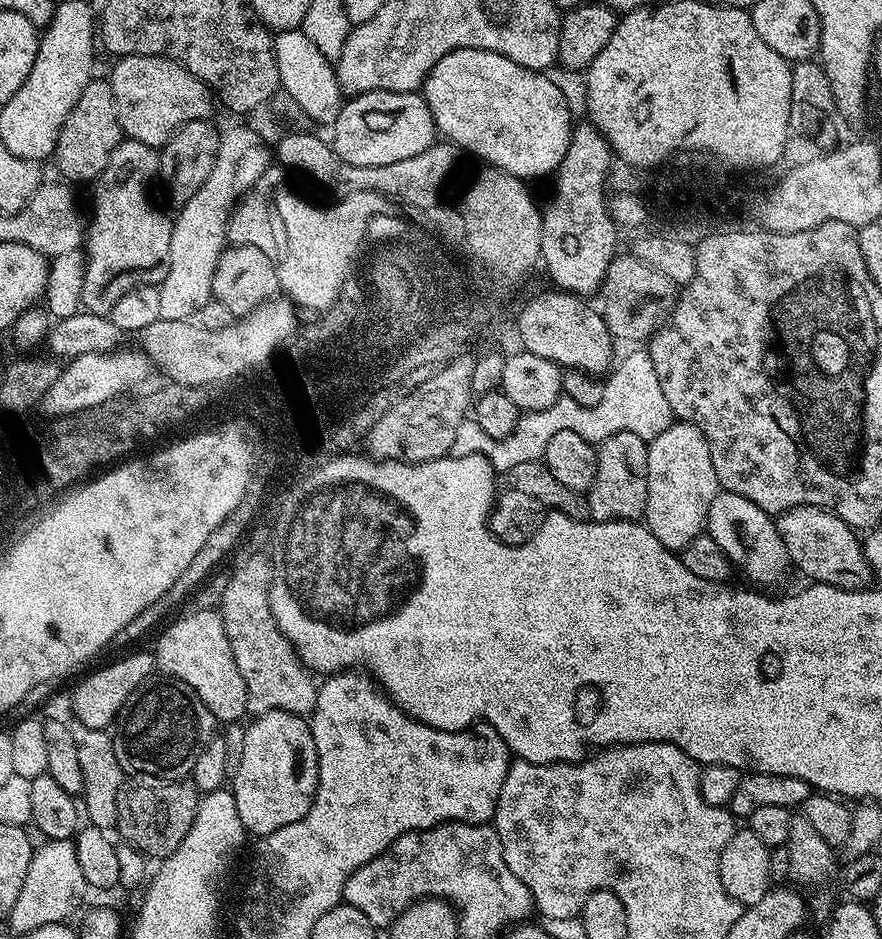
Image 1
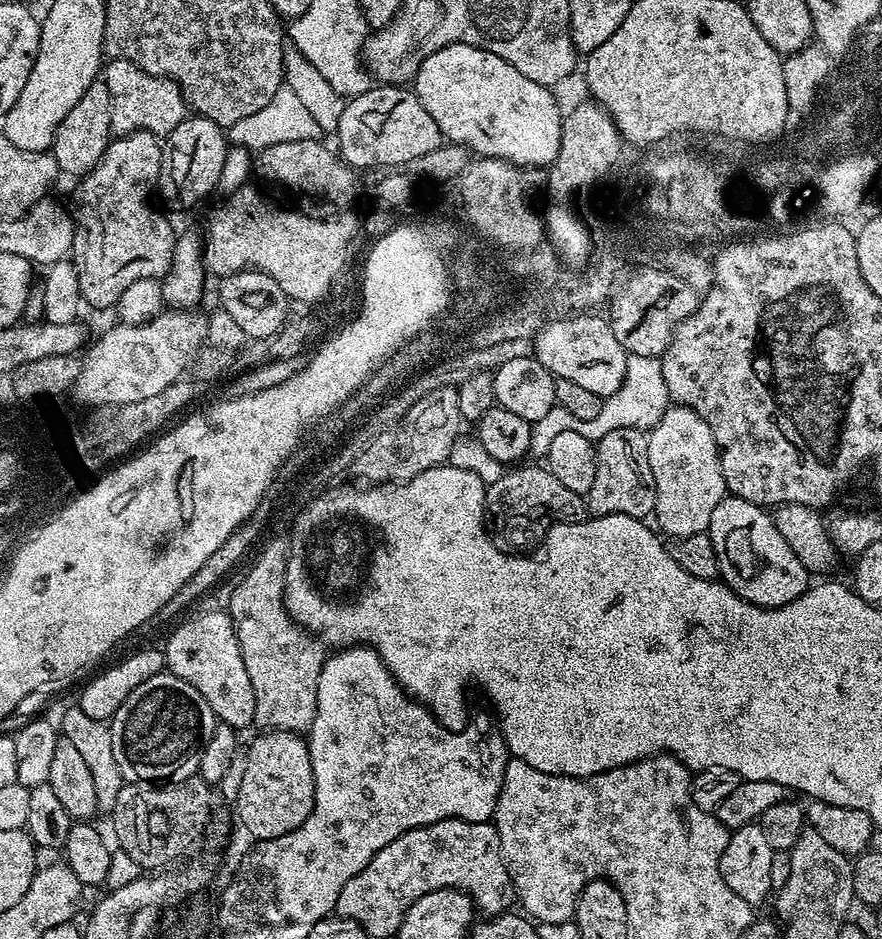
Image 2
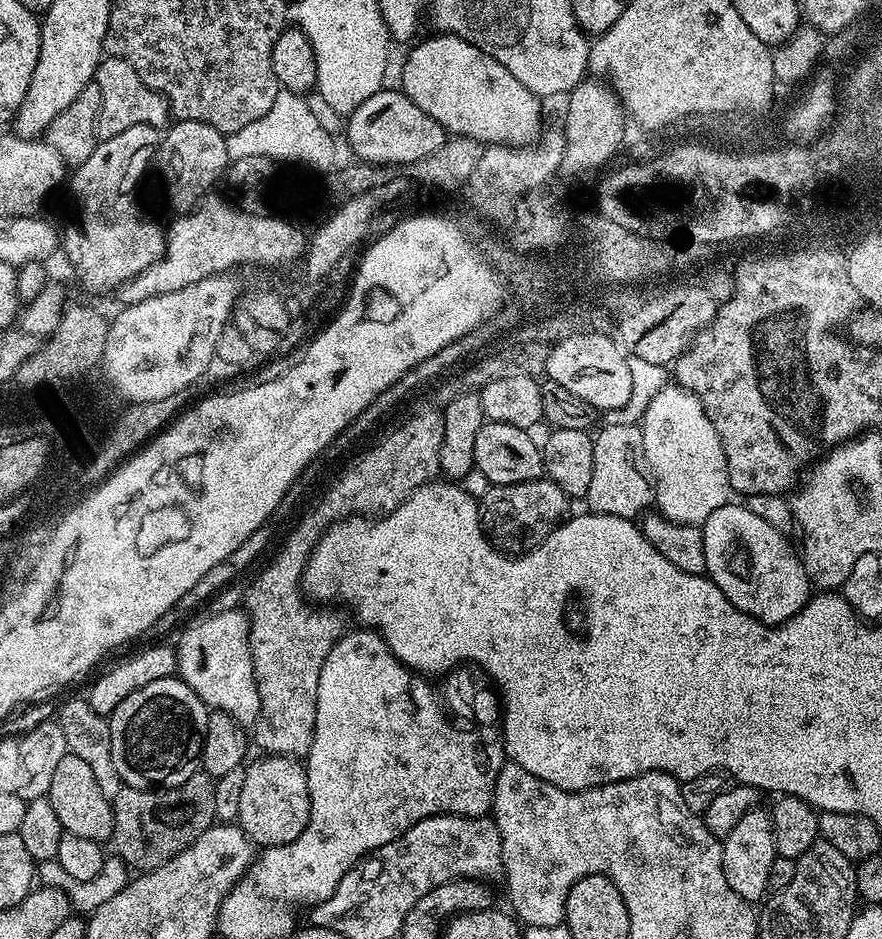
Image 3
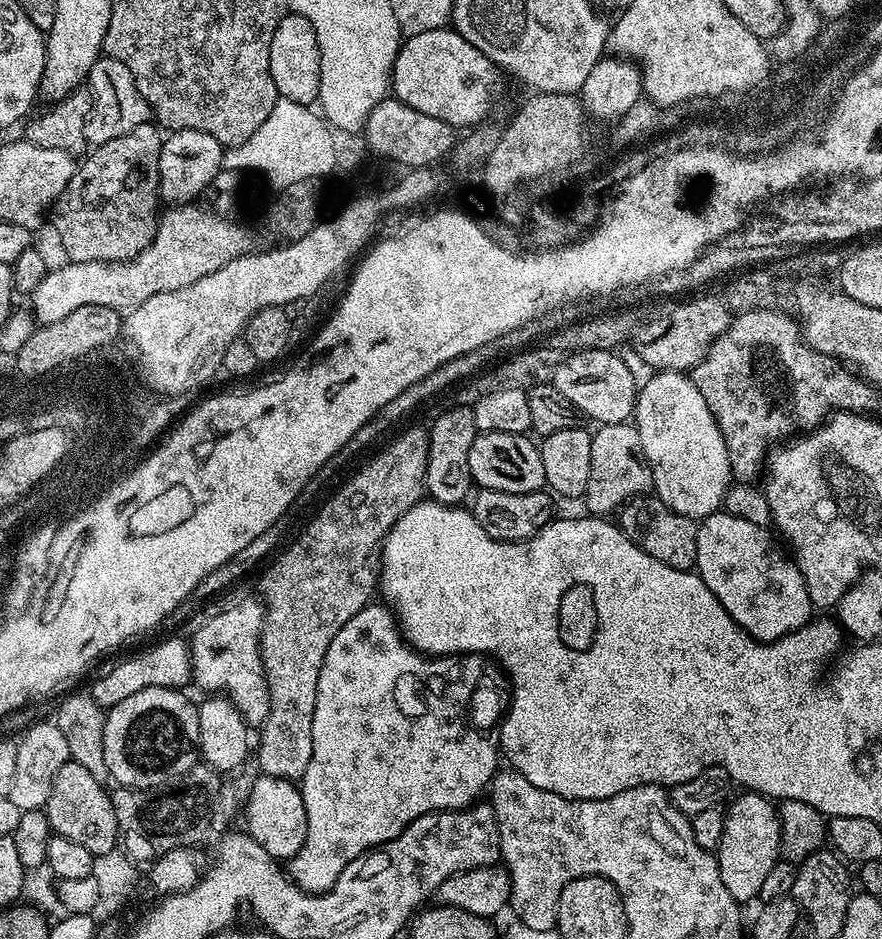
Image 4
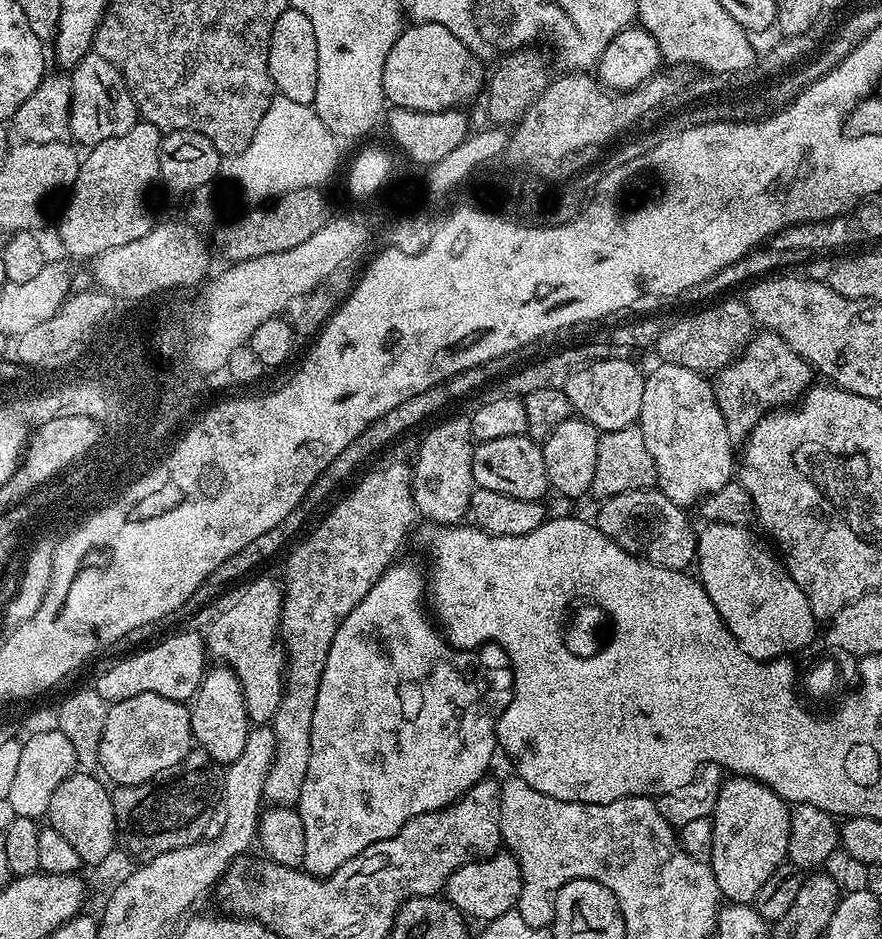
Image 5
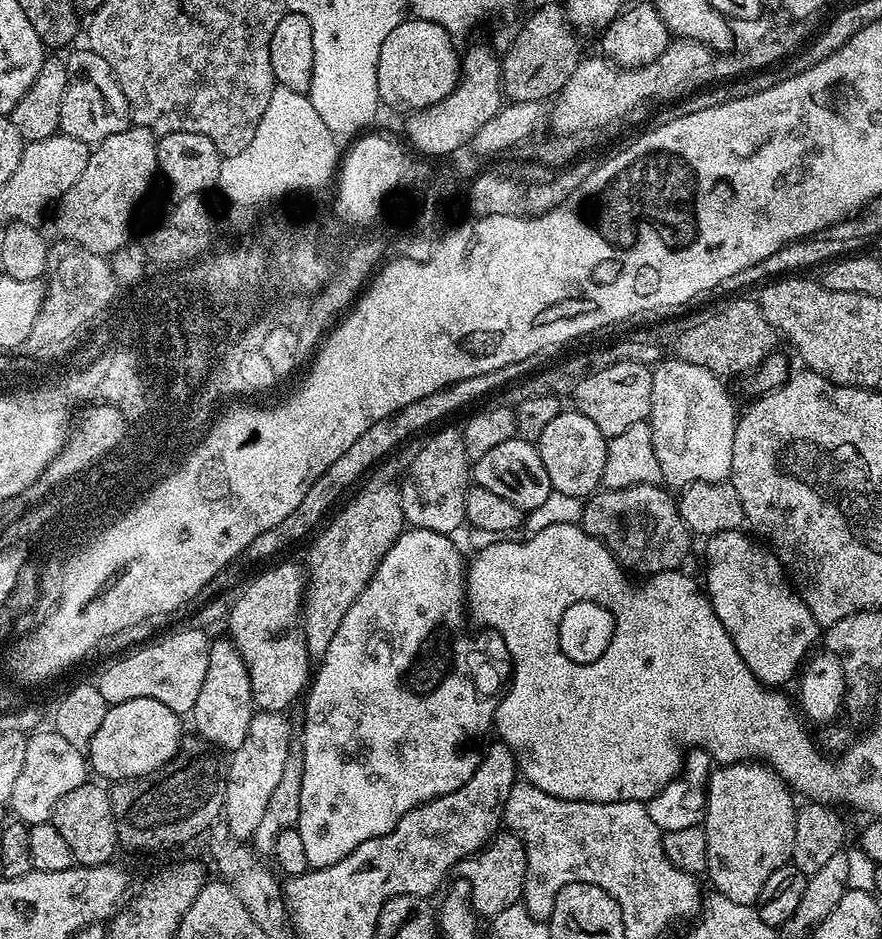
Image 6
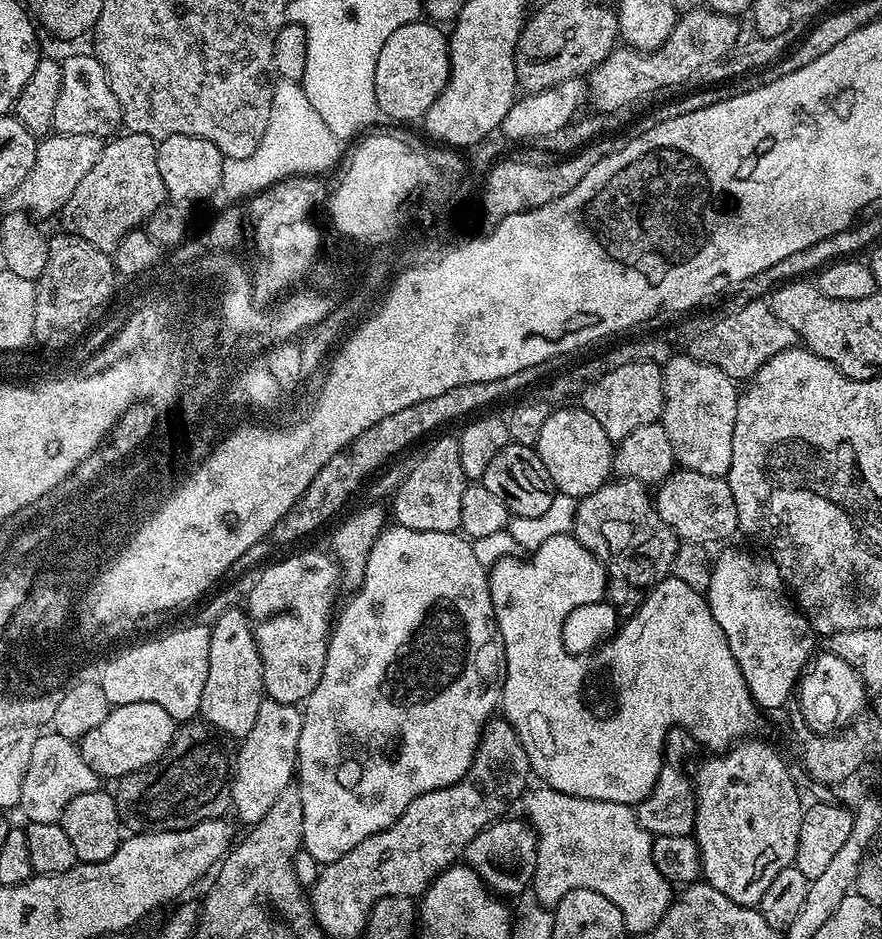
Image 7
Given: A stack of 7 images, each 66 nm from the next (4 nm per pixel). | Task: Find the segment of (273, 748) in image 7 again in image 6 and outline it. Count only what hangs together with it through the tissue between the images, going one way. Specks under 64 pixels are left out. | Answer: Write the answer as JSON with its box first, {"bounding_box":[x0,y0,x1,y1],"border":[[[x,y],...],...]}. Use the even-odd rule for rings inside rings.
{"bounding_box":[224,711,294,842],"border":[[[257,711],[250,722],[250,730],[246,730],[242,746],[231,749],[230,759],[226,764],[228,781],[224,798],[230,802],[230,812],[232,808],[232,817],[228,816],[226,821],[238,841],[248,842],[255,837],[258,826],[262,823],[262,817],[266,815],[270,794],[274,794],[274,786],[278,786],[278,782],[282,779],[286,758],[294,748],[288,718],[282,712]]]}

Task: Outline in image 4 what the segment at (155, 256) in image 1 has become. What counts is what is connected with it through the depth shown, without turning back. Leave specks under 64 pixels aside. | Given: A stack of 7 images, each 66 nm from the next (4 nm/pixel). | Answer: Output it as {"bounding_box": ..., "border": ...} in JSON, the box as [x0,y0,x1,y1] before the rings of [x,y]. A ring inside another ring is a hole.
{"bounding_box":[50,122,161,263],"border":[[[149,122],[114,142],[95,145],[77,163],[76,173],[50,209],[50,228],[52,224],[71,263],[132,260],[154,238],[161,143],[161,129]]]}

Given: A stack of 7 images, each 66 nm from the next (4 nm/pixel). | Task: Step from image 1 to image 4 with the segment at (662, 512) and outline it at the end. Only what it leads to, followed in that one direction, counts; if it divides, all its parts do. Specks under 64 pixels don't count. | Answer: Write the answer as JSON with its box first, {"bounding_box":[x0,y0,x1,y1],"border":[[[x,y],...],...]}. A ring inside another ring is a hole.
{"bounding_box":[634,371,733,522],"border":[[[657,371],[651,376],[637,391],[634,423],[638,430],[638,438],[642,438],[646,462],[652,471],[654,495],[666,506],[670,506],[672,512],[688,516],[697,522],[712,512],[721,511],[724,495],[733,483],[732,467],[726,454],[722,430],[718,430],[718,422],[714,414],[710,414],[710,406],[706,406],[706,398],[702,398],[702,390],[694,386],[691,375]]]}

